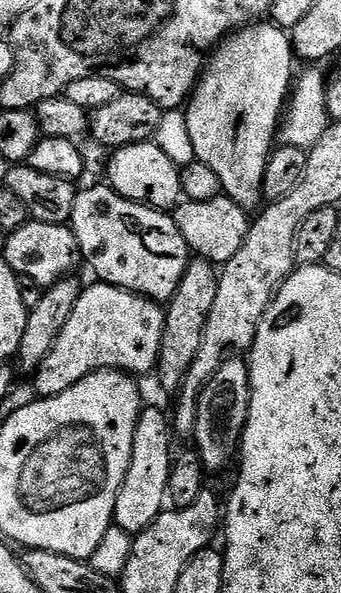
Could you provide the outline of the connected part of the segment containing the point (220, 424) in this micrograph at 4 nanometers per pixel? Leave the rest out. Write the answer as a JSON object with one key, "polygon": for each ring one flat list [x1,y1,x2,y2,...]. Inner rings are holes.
{"polygon":[[241,359,226,361,203,387,197,400,197,414,191,440,197,444,195,452,210,474,223,472,232,461,234,464,238,456,241,436,249,418,252,390,249,382,249,366]]}

